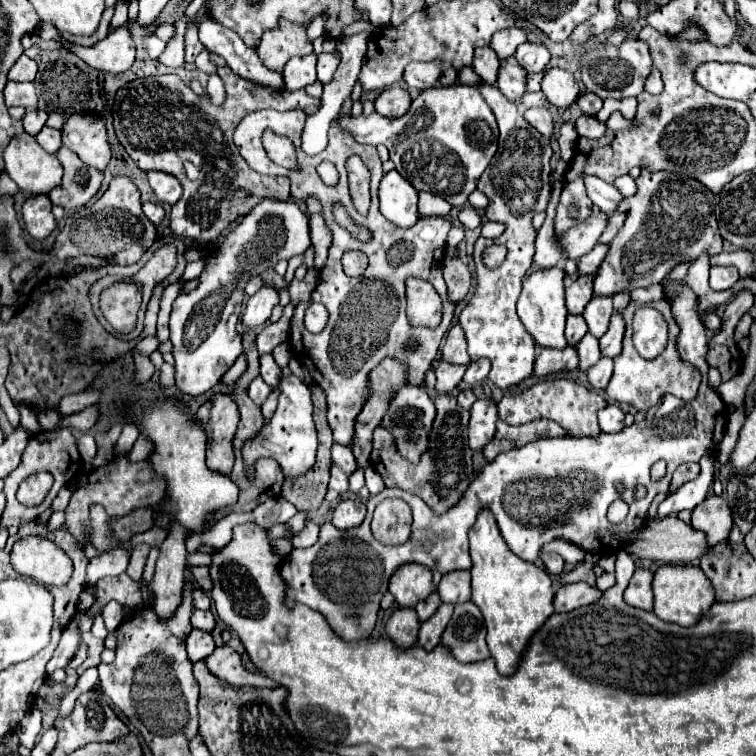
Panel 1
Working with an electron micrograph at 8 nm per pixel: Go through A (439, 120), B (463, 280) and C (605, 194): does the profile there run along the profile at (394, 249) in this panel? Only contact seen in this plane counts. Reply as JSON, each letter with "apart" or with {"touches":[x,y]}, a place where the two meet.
{"A":{"touches":[352,136]},"B":{"touches":[445,282]},"C":"apart"}

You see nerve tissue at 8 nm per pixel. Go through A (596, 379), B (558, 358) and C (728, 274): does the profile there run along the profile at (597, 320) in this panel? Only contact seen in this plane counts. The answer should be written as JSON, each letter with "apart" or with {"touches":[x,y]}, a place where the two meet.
{"A":"apart","B":"apart","C":"apart"}

